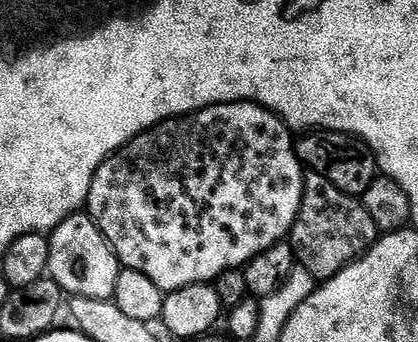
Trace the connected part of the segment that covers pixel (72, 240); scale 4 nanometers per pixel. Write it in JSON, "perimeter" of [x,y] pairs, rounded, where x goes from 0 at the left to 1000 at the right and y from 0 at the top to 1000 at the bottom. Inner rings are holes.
{"perimeter":[[[213,626],[165,632],[144,664],[117,681],[120,778],[115,807],[170,868],[261,877],[278,848],[287,792],[282,746],[254,705],[251,684]]]}

